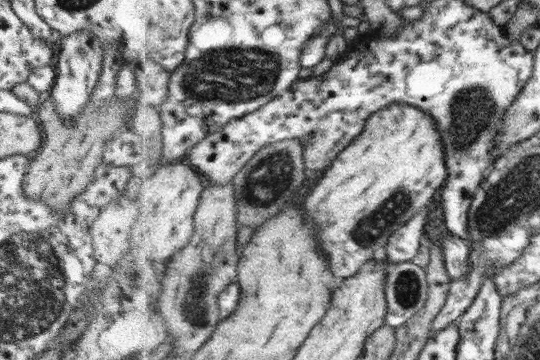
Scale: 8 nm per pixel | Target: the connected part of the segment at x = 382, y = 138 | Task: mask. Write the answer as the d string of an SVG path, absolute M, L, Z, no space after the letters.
M399 104L371 114L361 135L326 168L324 176L308 193L303 203L304 218L314 218L314 222L320 224L318 228L322 228L320 244L332 260L335 276L343 279L354 277L368 261L372 261L374 252L388 244L392 233L400 230L419 210L432 202L432 196L438 188L442 188L448 175L444 140L438 124L428 112Z

